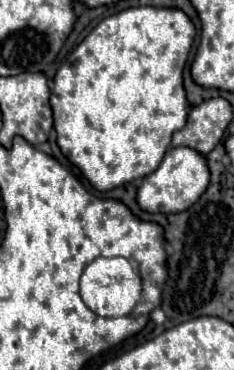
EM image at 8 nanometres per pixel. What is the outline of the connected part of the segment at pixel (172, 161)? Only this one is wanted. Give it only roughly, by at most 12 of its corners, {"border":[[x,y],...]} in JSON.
{"border":[[188,147],[166,151],[142,179],[146,213],[180,213],[208,187],[206,159]]}

